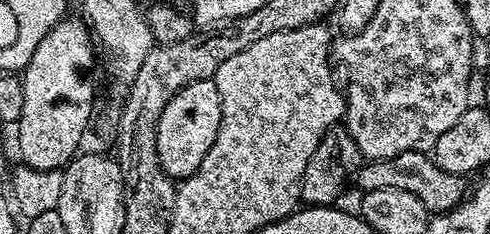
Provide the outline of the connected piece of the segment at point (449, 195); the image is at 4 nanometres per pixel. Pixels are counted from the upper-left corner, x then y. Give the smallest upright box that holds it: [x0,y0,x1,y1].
[356,152,468,214]

